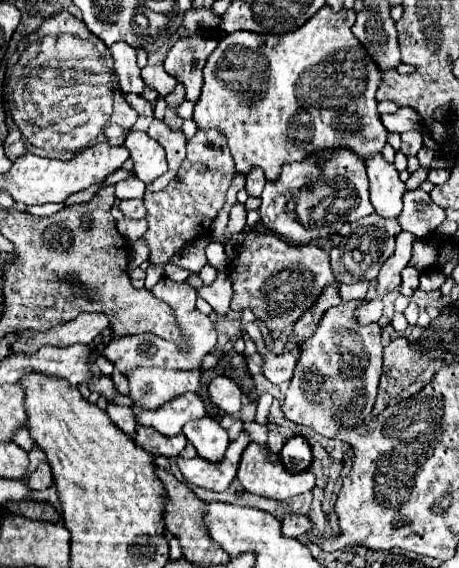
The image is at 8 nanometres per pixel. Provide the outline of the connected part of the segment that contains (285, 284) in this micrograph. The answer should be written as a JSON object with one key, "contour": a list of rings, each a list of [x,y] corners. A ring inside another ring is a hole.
{"contour":[[[246,233],[242,249],[230,263],[230,281],[234,289],[232,311],[250,309],[266,323],[270,337],[278,339],[282,331],[294,325],[308,311],[322,291],[334,283],[328,253],[314,245],[290,245],[278,235]]]}

